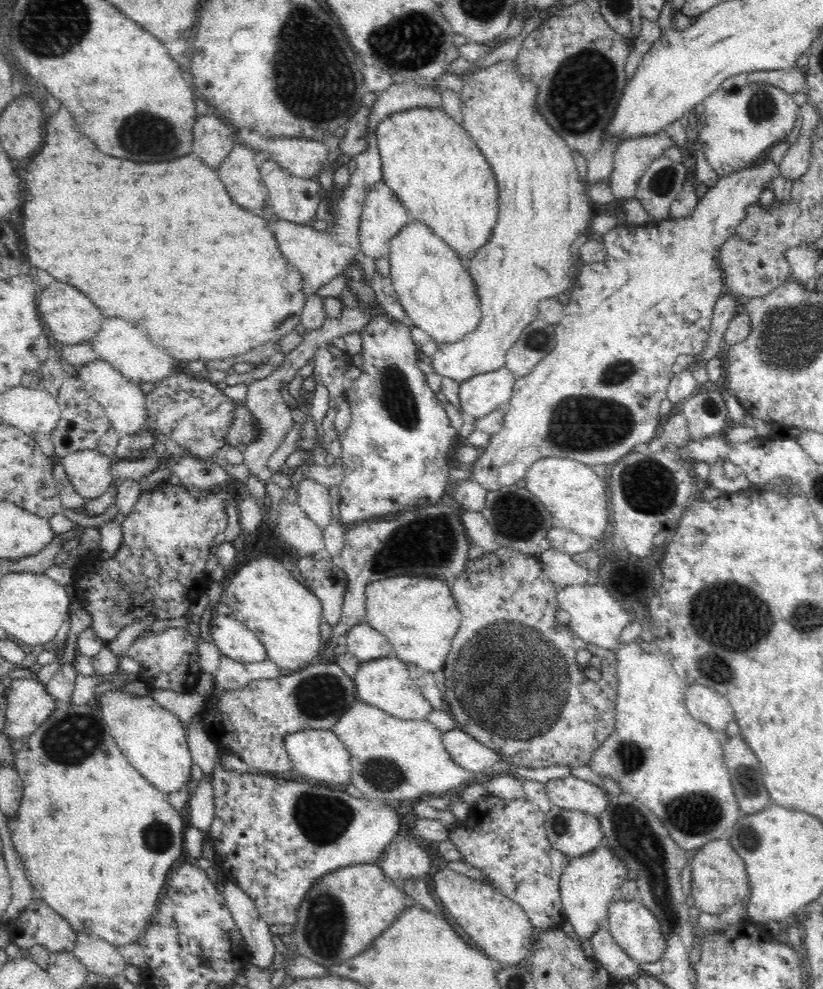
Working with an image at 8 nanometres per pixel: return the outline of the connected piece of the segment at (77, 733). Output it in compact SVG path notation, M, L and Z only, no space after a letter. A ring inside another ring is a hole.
M60 702L56 710L50 714L50 718L40 724L34 734L30 734L26 739L16 743L14 752L16 769L22 779L22 800L18 814L14 818L7 818L6 825L10 829L10 839L14 849L18 851L22 865L24 865L29 882L36 892L40 892L42 900L57 914L63 916L73 931L97 935L115 947L124 946L131 943L139 943L139 939L147 932L151 917L159 907L162 890L166 886L170 870L174 868L176 862L180 862L184 852L184 828L186 820L180 816L168 801L168 793L158 790L152 786L132 765L129 764L127 757L123 754L116 741L112 738L110 728L106 726L100 711L87 705L75 705L72 702Z

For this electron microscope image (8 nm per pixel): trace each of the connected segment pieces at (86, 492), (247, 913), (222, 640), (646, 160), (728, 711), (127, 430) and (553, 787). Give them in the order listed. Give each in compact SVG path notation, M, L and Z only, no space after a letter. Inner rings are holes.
M98 448L80 450L68 454L59 459L59 462L62 464L68 480L74 485L74 489L86 500L100 499L102 495L108 492L108 488L112 486L114 458L104 455Z
M223 875L223 880L224 901L246 944L248 961L258 968L272 966L276 946L272 941L273 934L268 929L269 924L260 916L251 899L240 887L236 887L232 879Z
M214 615L210 623L213 643L222 655L241 662L262 662L267 659L265 646L260 639L236 617Z
M665 130L622 140L613 154L613 169L607 179L613 196L616 199L634 197L646 168L672 146L677 144Z
M690 685L684 694L684 703L695 719L703 721L713 731L722 733L735 720L728 698L713 688Z
M104 358L82 364L82 370L78 369L78 378L82 382L98 382L96 393L92 393L96 401L105 409L111 421L111 427L121 435L134 434L138 429L146 431L148 429L147 421L149 413L147 410L147 389L144 385L136 384L135 381L127 379L118 369L113 367Z
M571 774L563 779L548 781L544 787L550 802L560 808L587 812L599 819L608 806L608 793L604 787L598 787Z

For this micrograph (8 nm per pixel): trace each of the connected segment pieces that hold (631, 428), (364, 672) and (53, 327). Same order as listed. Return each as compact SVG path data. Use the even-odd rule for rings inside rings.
M766 154L766 159L762 164L755 166L748 166L742 168L738 172L732 172L728 176L719 177L716 186L710 187L698 200L696 210L689 216L682 219L664 219L644 224L644 226L622 224L616 225L609 230L606 230L604 236L604 243L606 247L606 259L598 262L584 263L578 272L578 281L573 286L570 292L570 299L566 306L563 306L563 317L560 322L554 325L554 336L556 337L556 344L554 348L534 366L530 376L516 377L514 382L512 399L504 406L505 420L503 428L496 434L489 436L488 444L480 448L479 458L472 466L472 478L487 491L498 490L503 486L510 486L513 484L522 483L524 474L538 461L548 459L549 457L568 458L575 462L587 465L594 468L594 466L602 466L608 464L609 466L616 465L623 457L631 454L632 450L638 444L647 444L654 438L656 432L662 422L660 421L660 406L662 400L667 398L668 384L673 375L674 366L676 366L676 358L680 354L691 354L696 357L703 350L709 338L711 331L710 324L712 324L712 316L714 316L714 306L716 300L720 298L725 290L723 282L723 272L720 261L720 247L726 242L735 232L736 227L740 221L745 217L746 208L758 202L760 194L768 187L768 183L780 175L780 169L774 165ZM616 366L630 366L628 374L624 372L624 378L620 378L618 382L608 382L608 374L614 372L612 368Z
M380 658L360 663L354 677L358 700L371 704L402 720L424 720L432 712L432 705L424 698L414 678L398 658Z
M58 280L46 286L44 290L38 291L36 304L42 325L46 328L50 340L56 345L61 343L66 345L88 343L98 334L100 324L104 320L104 316L94 306L92 300L88 300L82 292L78 292L70 284L64 284Z

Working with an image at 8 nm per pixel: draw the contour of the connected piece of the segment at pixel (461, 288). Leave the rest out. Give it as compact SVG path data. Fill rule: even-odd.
M409 222L390 240L390 277L414 326L441 344L462 340L480 323L481 302L465 261L423 222Z

